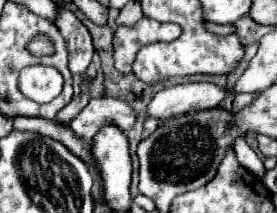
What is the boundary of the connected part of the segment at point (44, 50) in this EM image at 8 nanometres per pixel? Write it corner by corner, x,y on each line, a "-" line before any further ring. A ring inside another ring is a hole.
36,37
36,39
28,45
28,49
30,49
34,55
50,55
50,53
54,53
50,41
44,39
44,37

